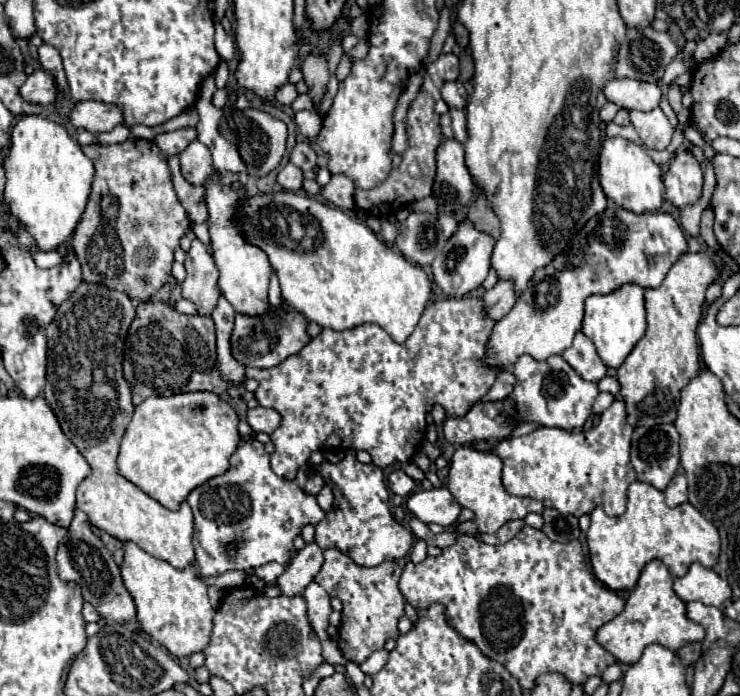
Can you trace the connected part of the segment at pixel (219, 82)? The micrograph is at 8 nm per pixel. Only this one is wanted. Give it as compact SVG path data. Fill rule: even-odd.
M222 60L214 72L214 82L216 82L216 88L224 88L226 86L226 80L228 80L228 62Z

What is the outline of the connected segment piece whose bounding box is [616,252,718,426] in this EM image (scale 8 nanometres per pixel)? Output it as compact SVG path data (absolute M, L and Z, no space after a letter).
M686 252L670 268L664 282L658 288L646 290L648 330L616 374L620 382L620 394L626 402L628 424L658 426L676 420L680 390L700 370L696 328L702 318L706 288L716 280L716 276L718 272L704 252Z

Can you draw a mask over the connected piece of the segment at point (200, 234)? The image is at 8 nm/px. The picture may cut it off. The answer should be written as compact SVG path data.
M194 224L194 234L196 234L196 238L204 244L204 248L206 248L206 252L208 254L212 254L212 248L210 248L210 238L208 238L208 226L206 224Z

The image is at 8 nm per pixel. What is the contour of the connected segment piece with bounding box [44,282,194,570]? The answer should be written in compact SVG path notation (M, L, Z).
M82 282L46 326L48 370L44 400L58 418L62 432L92 468L92 474L78 486L76 508L88 514L92 526L122 542L134 542L154 558L184 570L194 564L194 518L190 506L184 502L176 512L164 508L122 478L116 468L120 440L134 412L130 386L122 376L124 340L134 316L134 304L124 292Z

